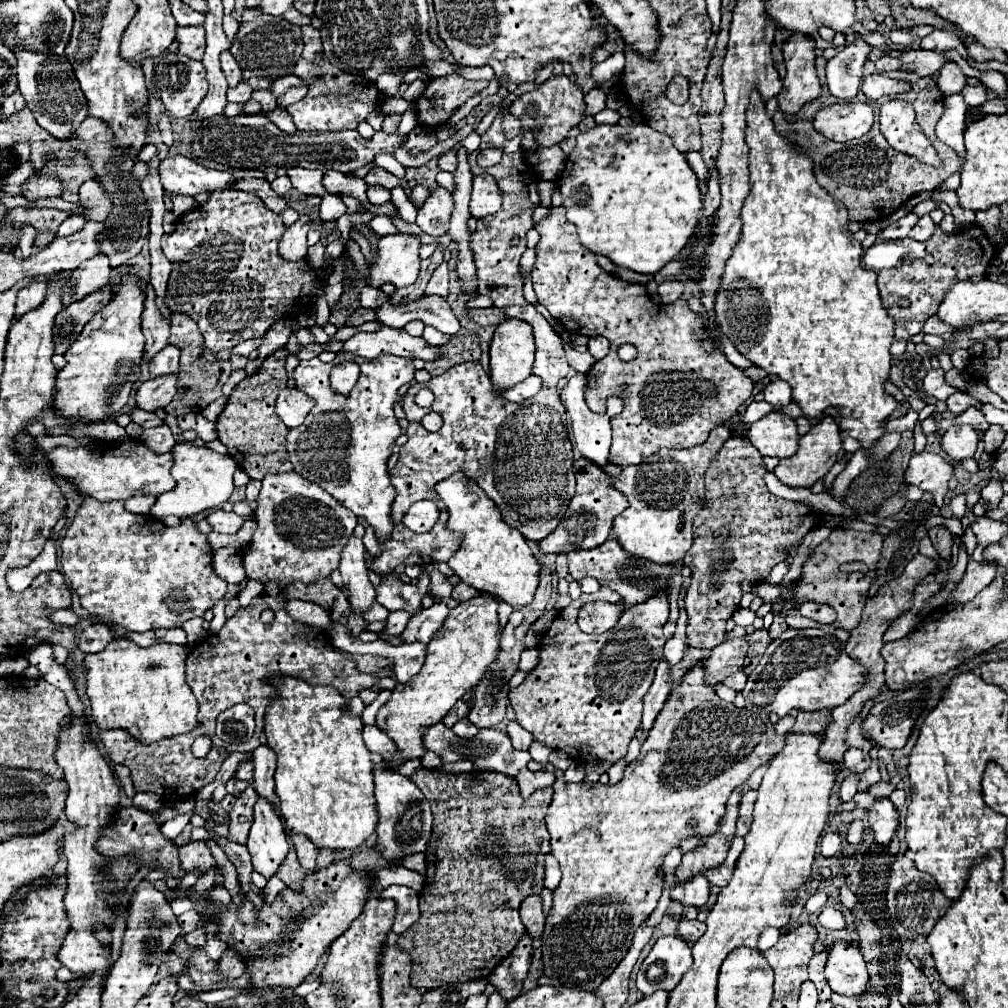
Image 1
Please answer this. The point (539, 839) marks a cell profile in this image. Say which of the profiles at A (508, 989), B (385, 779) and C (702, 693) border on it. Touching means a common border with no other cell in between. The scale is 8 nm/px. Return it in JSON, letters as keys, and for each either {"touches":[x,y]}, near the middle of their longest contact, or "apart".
{"A":{"touches":[509,953]},"B":{"touches":[430,809]},"C":{"touches":[545,823]}}

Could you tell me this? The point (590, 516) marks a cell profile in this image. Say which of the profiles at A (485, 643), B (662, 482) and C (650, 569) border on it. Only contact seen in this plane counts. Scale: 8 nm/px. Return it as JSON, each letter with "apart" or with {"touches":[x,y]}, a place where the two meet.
{"A":"apart","B":{"touches":[620,512]},"C":{"touches":[589,548]}}

